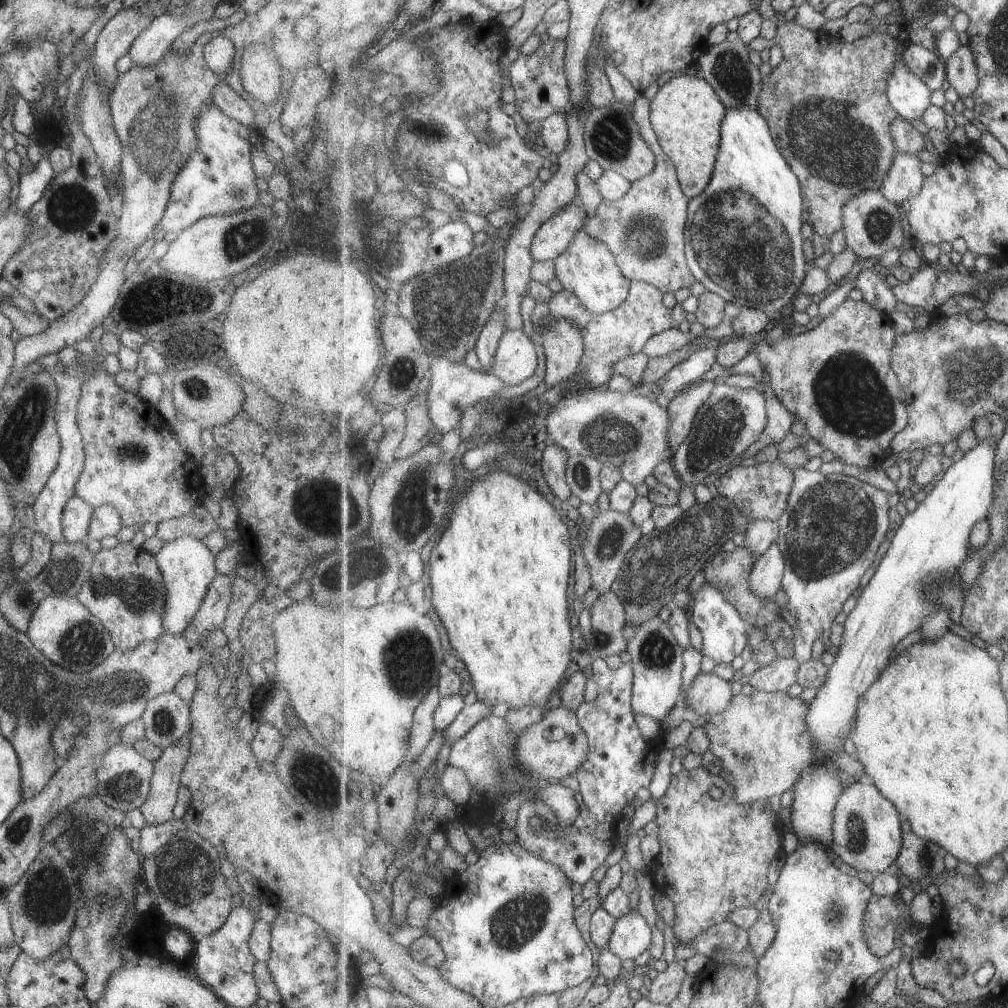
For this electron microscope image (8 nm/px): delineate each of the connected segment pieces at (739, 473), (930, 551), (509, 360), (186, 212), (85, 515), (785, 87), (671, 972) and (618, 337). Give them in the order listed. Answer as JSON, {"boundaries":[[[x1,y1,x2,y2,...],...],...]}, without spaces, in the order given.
{"boundaries":[[[778,458,774,462,765,462,755,466,734,466,728,472,721,473,716,486,721,496,736,502,742,513,746,514,751,521,769,519,779,522,789,508,789,499,795,483,795,472,786,467]],[[992,439,979,441,977,446,969,450,959,462,950,466,925,501,914,513,910,513,905,518,904,525,892,540,892,546,879,564,876,574,863,590,857,607,849,614,839,656,836,663,830,667,826,685,819,690,812,701,809,724,817,739,817,762,818,759,824,758,824,754,829,750,844,751,845,740,853,739,860,698,879,681,882,672,890,668,890,660,892,660,890,656,906,636,921,628,928,617,949,604,956,608,956,622,963,622,968,591,961,586,956,574,960,574,959,567,973,552,970,551,968,544,971,544,971,535,976,524,989,518,995,500,996,460,998,460,998,444,994,444]],[[523,330,506,332,500,344,497,362,492,374,498,376,507,386,520,385,526,380,530,380,540,366,540,352,536,346,538,342,539,340,528,336]],[[211,101,197,119,198,149,187,159,171,187,171,196,158,235,180,232,211,215,239,212,258,204,258,186,251,160,250,128,226,116]],[[78,496,71,497,63,511,63,536,67,542,88,542,95,508]],[[777,12,777,16,779,33,778,36,776,36,776,42,780,43,783,48,784,60,775,68,770,76,766,76,765,78,765,86,761,97,761,108,759,112,770,124,771,132,773,133,776,143,782,148,783,154,787,156,787,160,791,163,791,166,795,168,796,174,802,179,804,195,806,204,808,204,808,210,811,214,813,229,820,235,832,237,832,235,836,234,839,230,845,229,845,210,847,205,869,189,881,191,895,166,898,148,896,140,894,139,894,134,892,133,892,126,901,115,892,105,889,96,889,85,891,84,891,79,895,76,899,56,903,52,902,40,905,38,908,27,904,22,901,23,905,31,900,32,900,36,897,37,876,30,876,32,870,33,868,37,863,37,853,44,848,44,844,42,844,40,840,40,838,34,832,35,824,31,812,32,812,30,800,26,800,24,797,24,795,21,786,22,784,13]],[[675,960,664,972,658,975,645,995,653,1002,672,1004,680,996,682,984,689,976,686,972,686,964,686,961]],[[634,281,628,300,612,313,591,314,575,296,575,293,569,292,565,288,552,298,549,305,557,318,570,318,584,332,587,354,581,371,584,379,590,383,588,387,592,389,608,386,615,376,612,366,616,362,642,353,653,337,671,330,674,326,673,310,665,304,665,295,647,281]]]}

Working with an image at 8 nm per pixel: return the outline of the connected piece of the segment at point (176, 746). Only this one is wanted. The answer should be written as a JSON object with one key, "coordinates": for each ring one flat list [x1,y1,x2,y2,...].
{"coordinates":[[191,734,164,748,159,760,153,763,154,775,147,802,140,808,147,825,162,825,175,819,173,809,181,786,184,766,190,756]]}

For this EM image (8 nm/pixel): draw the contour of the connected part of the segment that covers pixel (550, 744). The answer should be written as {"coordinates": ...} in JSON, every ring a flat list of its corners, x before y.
{"coordinates":[[566,706,544,711,544,718,526,728,519,741,519,763,537,777,559,781,582,771,590,754,591,741,576,711]]}

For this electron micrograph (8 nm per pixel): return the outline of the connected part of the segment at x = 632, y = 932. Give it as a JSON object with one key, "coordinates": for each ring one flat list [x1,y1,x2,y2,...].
{"coordinates":[[643,913,628,914,617,923,609,949,624,960,636,960,652,946,652,926]]}

